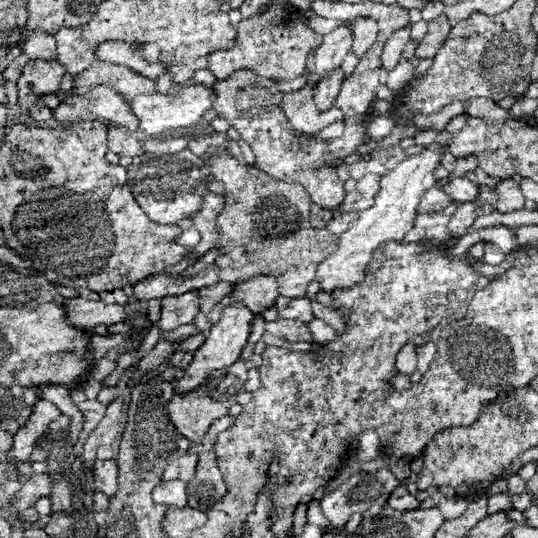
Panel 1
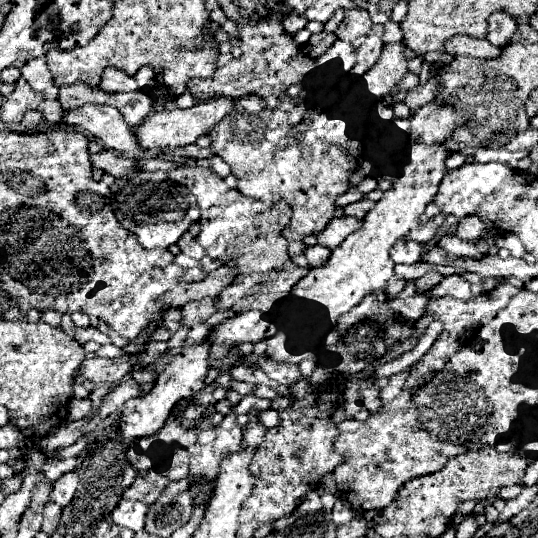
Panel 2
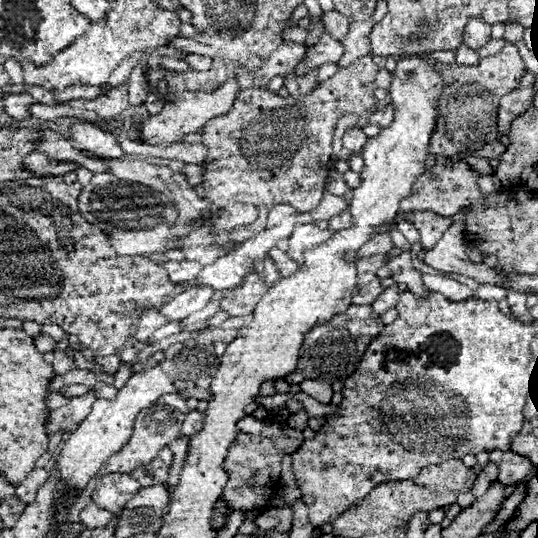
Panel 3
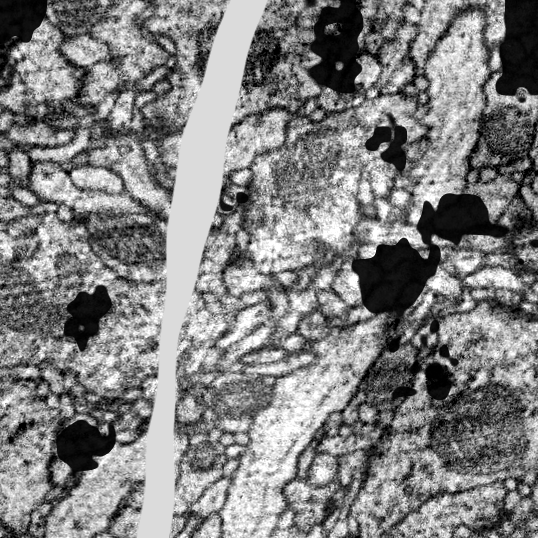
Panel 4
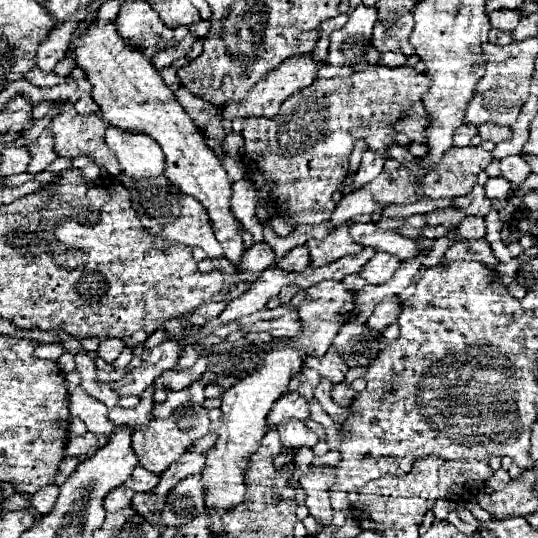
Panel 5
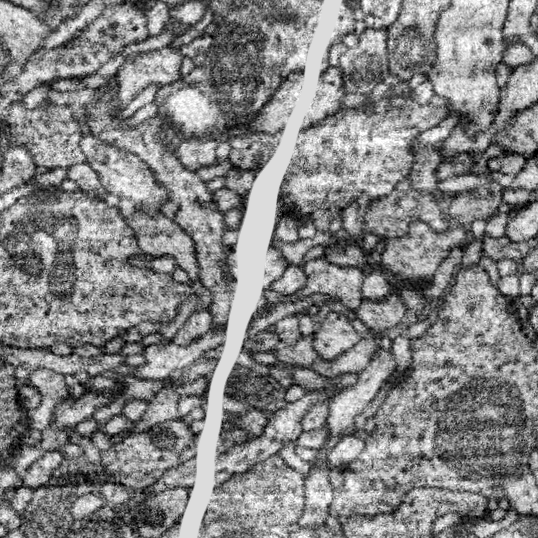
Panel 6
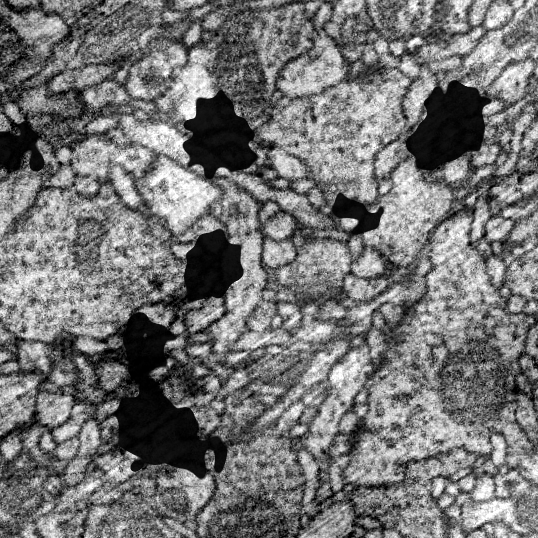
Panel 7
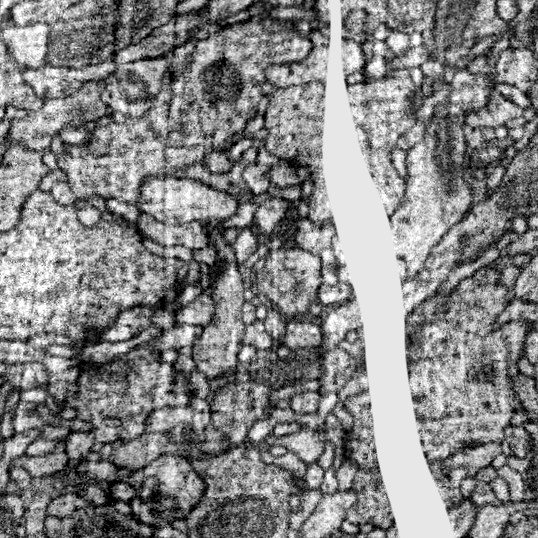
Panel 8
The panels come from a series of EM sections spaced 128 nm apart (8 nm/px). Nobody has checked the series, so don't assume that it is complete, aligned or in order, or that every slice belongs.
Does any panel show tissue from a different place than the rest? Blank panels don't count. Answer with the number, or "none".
none

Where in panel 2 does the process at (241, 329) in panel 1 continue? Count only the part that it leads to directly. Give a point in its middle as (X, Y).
(186, 373)

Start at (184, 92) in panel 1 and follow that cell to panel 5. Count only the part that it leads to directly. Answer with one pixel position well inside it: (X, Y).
(294, 75)

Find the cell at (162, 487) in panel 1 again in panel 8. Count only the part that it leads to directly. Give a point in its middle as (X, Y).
(64, 505)

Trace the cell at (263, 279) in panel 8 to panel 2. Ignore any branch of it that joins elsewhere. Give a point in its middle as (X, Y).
(332, 239)

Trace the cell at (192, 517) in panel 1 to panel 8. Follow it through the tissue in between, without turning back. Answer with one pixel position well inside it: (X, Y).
(246, 522)

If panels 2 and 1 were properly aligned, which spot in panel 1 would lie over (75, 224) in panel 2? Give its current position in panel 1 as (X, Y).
(95, 205)

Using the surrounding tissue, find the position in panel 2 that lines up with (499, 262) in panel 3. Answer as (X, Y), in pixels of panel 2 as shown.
(529, 252)

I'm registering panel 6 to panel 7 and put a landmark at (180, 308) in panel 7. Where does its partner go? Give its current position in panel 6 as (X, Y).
(160, 322)

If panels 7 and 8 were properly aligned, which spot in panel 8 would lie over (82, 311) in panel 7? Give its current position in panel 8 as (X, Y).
(63, 314)

